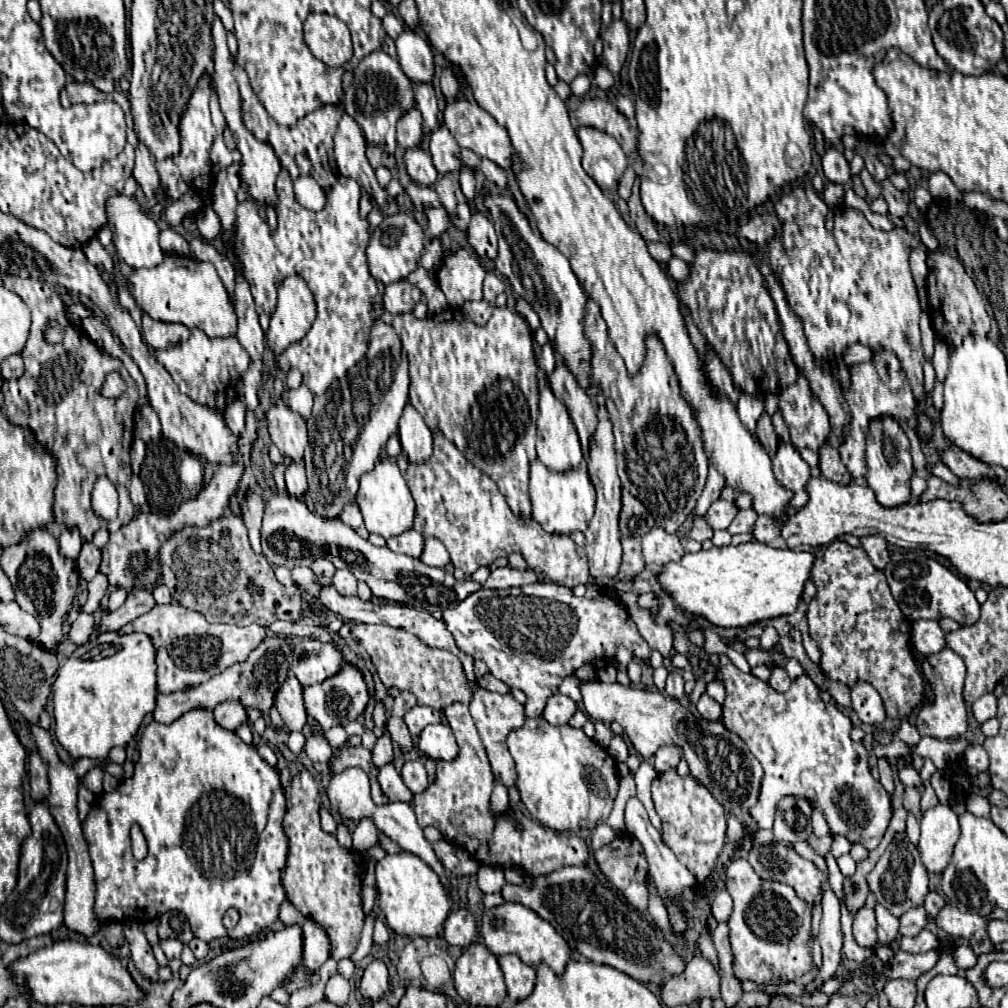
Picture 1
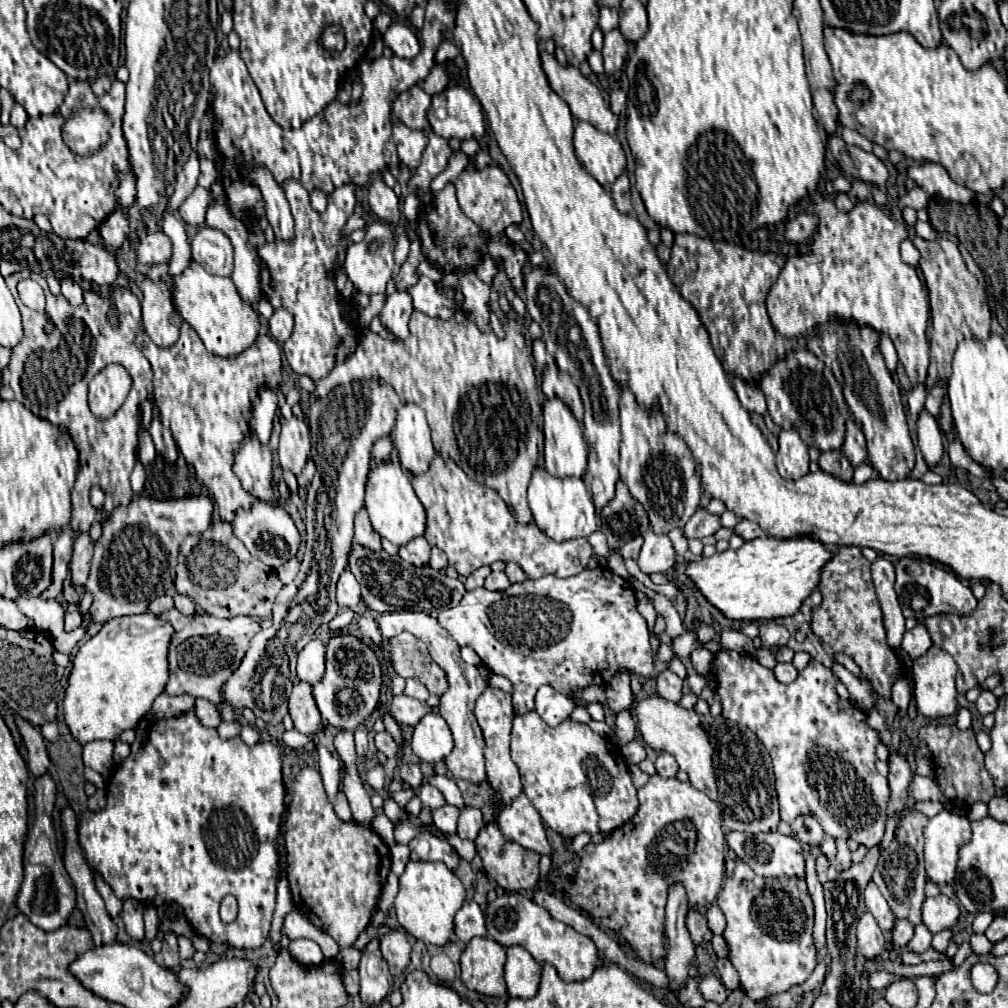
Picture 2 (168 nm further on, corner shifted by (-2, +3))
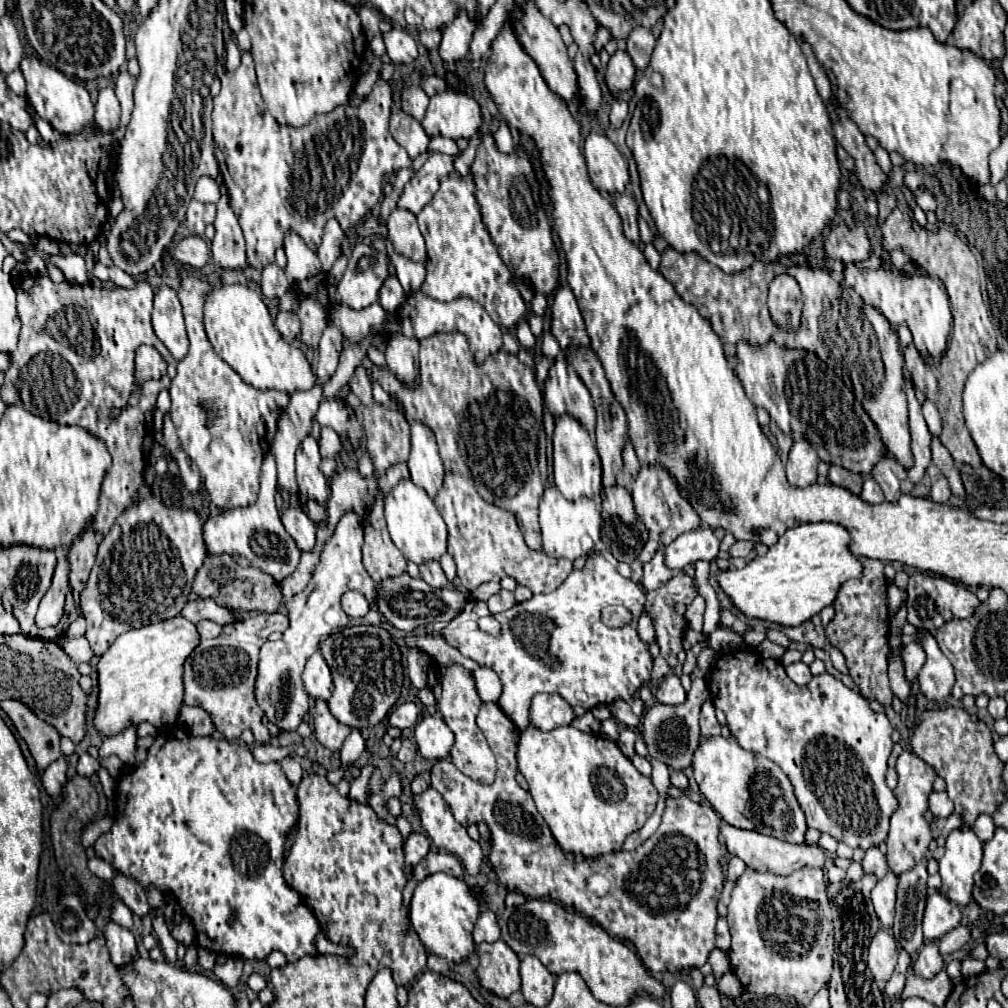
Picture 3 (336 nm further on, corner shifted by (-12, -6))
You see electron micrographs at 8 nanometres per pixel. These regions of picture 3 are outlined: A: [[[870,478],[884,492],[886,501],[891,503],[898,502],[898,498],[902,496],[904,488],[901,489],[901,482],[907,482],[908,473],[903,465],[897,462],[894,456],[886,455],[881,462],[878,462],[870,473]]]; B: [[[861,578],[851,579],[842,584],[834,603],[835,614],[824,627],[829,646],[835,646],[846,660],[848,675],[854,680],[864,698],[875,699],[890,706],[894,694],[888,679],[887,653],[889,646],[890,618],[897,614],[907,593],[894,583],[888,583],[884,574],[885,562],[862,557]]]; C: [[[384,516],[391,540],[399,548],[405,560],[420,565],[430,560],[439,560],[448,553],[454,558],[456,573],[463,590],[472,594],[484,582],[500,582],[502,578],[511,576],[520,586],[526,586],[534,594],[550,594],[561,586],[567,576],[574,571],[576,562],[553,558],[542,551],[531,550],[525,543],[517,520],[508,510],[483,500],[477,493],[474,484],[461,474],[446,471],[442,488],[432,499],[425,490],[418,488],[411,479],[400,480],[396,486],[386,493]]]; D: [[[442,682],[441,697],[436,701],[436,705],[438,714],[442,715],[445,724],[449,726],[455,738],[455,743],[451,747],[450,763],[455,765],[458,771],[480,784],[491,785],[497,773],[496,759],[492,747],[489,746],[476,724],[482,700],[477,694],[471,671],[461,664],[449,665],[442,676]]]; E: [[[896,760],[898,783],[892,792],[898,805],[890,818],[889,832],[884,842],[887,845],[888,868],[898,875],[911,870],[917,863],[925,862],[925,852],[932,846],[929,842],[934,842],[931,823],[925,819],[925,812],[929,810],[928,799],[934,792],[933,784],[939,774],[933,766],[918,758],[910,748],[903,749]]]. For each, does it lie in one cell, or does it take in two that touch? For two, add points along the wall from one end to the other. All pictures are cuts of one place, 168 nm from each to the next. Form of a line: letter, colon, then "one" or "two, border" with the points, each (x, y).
A: one
B: two, border (888, 583), (886, 595), (887, 609), (890, 617)
C: two, border (434, 499), (436, 508), (447, 529), (446, 552)
D: one
E: one

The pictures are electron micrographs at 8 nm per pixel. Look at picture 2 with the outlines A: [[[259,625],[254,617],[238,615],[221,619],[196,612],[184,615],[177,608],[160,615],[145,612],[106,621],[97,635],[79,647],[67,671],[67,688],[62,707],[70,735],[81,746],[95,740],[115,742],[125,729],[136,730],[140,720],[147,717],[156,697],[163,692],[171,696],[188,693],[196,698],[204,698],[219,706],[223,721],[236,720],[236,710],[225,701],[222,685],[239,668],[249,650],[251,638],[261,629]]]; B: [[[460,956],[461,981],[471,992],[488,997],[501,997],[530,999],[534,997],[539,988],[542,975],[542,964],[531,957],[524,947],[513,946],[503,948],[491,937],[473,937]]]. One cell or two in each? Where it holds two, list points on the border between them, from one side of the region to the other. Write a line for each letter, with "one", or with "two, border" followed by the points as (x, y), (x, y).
A: two, border (156, 616), (166, 620), (173, 629), (167, 648), (168, 676), (164, 691)
B: two, border (506, 948), (503, 975), (507, 994)

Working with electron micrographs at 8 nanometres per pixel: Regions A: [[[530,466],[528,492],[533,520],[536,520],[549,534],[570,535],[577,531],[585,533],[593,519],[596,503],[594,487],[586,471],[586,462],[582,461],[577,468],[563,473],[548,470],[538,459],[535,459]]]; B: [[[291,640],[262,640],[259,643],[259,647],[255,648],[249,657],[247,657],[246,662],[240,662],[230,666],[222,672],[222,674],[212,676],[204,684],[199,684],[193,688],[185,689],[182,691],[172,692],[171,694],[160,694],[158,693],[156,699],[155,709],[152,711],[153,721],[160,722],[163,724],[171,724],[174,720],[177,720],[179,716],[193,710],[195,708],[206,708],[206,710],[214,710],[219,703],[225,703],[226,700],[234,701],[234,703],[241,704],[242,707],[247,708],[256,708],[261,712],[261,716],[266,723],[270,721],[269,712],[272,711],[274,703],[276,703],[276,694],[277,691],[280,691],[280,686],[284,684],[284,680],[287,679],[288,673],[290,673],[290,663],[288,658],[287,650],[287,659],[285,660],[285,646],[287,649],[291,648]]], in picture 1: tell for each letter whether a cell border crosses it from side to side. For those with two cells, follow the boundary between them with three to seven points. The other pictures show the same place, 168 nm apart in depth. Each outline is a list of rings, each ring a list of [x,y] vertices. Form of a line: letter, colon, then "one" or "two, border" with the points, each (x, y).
A: one
B: one

